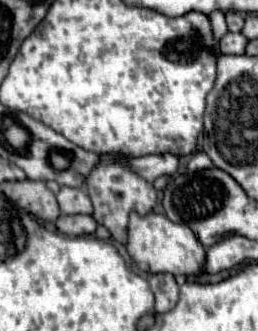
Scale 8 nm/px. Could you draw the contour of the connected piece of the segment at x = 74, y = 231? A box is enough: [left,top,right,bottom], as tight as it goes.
[56,215,98,235]

